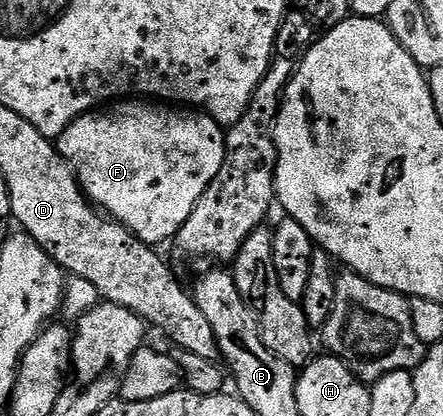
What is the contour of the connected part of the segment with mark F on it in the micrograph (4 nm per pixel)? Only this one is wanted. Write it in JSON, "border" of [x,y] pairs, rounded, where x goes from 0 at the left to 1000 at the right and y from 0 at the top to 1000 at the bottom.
{"border":[[[264,240],[253,250],[239,252],[235,260],[221,260],[196,274],[181,274],[181,279],[124,334],[124,349],[129,363],[153,385],[167,413],[174,416],[174,435],[183,440],[183,452],[192,459],[194,476],[199,476],[221,505],[235,510],[244,522],[253,524],[255,531],[273,536],[275,543],[284,543],[314,579],[357,587],[354,582],[372,582],[379,572],[381,579],[397,575],[400,563],[422,529],[422,519],[431,519],[431,510],[440,500],[449,471],[458,471],[458,462],[472,450],[476,433],[485,433],[494,404],[503,404],[503,385],[508,382],[508,325],[510,315],[476,276],[447,269],[436,260],[402,260],[391,250],[357,250],[345,240]]]}

